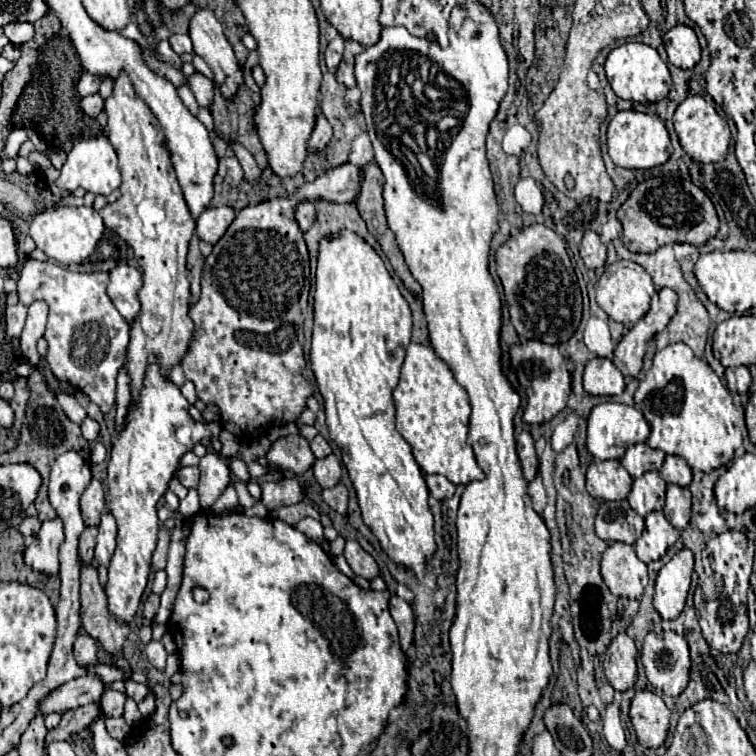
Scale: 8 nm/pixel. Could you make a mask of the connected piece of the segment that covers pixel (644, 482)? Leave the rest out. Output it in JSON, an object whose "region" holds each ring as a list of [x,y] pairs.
{"region":[[[646,472],[644,476],[634,480],[632,490],[628,494],[628,502],[632,510],[636,510],[640,516],[646,516],[648,512],[662,510],[664,492],[666,492],[666,482],[660,478],[660,474]]]}

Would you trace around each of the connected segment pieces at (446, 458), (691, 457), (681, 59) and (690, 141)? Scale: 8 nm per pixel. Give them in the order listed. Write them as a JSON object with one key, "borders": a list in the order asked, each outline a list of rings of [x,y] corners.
{"borders":[[[[410,344],[400,370],[400,382],[394,390],[396,430],[410,444],[412,454],[424,474],[442,474],[452,484],[468,484],[484,480],[484,472],[476,464],[472,446],[468,444],[470,398],[456,382],[452,370],[434,354],[430,346]]],[[[670,344],[656,352],[650,370],[640,378],[634,404],[650,424],[646,444],[682,456],[694,470],[710,472],[726,464],[742,446],[742,432],[734,424],[736,408],[728,388],[704,360],[694,356],[688,344]]],[[[674,26],[664,34],[664,48],[670,64],[690,70],[700,62],[700,44],[690,26]]],[[[688,96],[674,112],[674,128],[680,138],[682,148],[696,162],[718,162],[728,154],[730,144],[730,128],[728,122],[710,106],[702,96]]]]}

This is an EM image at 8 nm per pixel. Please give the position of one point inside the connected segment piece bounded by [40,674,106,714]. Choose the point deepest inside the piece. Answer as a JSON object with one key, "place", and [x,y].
{"place":[87,689]}

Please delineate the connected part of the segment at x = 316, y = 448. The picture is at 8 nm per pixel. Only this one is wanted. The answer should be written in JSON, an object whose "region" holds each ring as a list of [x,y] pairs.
{"region":[[[320,434],[310,442],[310,448],[312,448],[312,452],[314,452],[316,458],[326,458],[328,454],[332,454],[332,448],[328,446],[328,442]]]}

